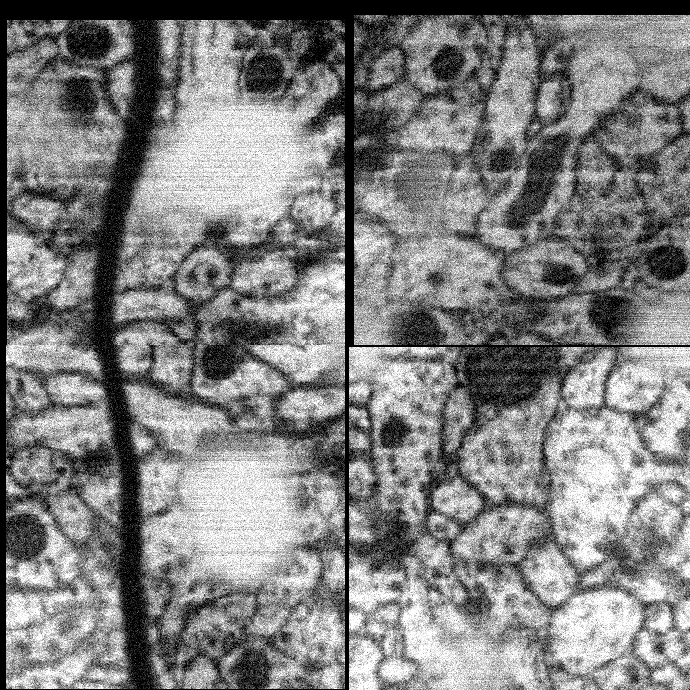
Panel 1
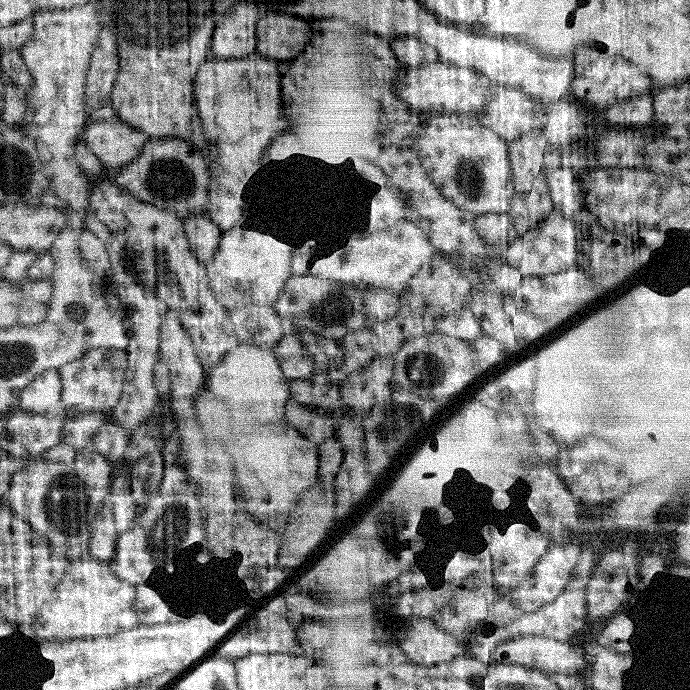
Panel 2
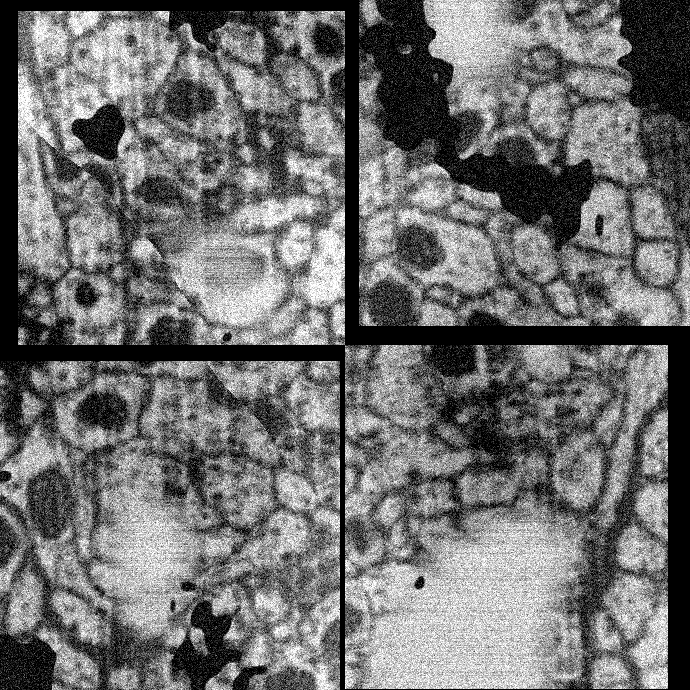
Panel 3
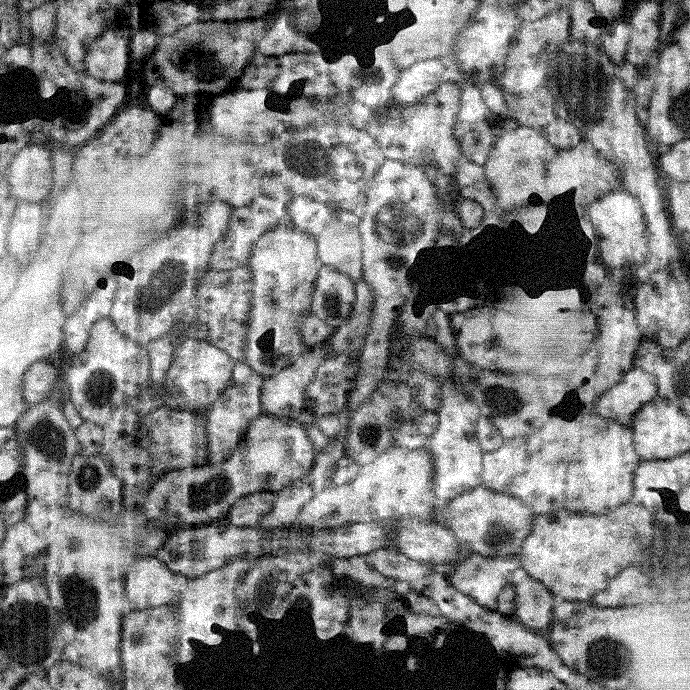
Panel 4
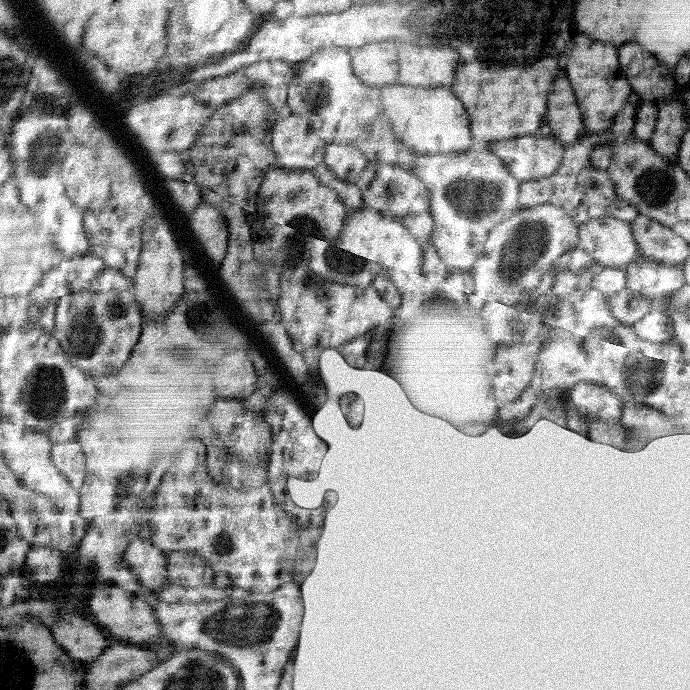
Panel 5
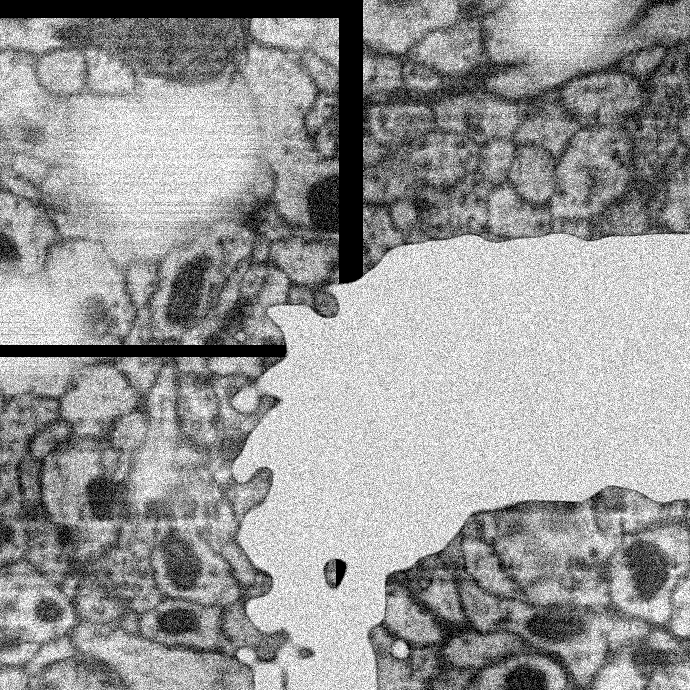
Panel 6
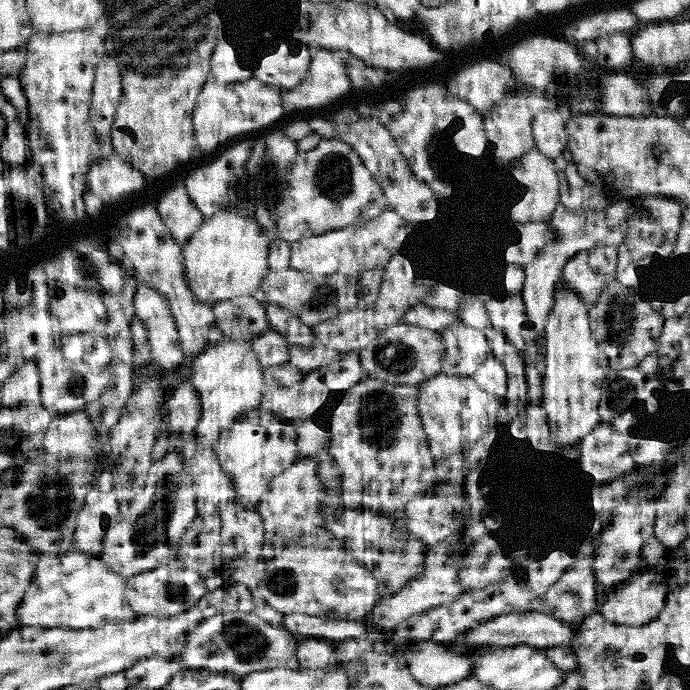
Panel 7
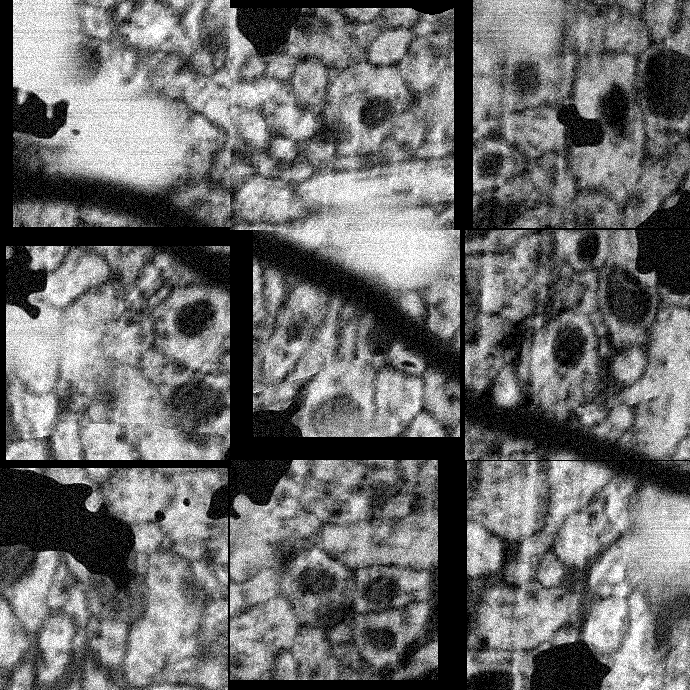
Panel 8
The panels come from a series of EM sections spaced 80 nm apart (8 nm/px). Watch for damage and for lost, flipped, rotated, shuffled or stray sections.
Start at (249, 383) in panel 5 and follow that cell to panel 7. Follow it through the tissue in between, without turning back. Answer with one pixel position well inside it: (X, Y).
(463, 347)

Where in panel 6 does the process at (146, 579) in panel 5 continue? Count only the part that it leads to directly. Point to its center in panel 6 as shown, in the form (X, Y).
(483, 563)

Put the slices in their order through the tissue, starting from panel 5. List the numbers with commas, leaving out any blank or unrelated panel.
5, 3, 6, 2, 7, 1, 8, 4

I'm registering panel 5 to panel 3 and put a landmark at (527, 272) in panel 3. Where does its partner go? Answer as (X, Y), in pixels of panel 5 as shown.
(370, 192)

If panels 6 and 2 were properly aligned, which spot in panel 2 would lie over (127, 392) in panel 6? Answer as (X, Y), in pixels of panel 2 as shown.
(220, 373)

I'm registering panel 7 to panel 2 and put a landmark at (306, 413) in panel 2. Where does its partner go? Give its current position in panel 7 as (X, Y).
(282, 401)

